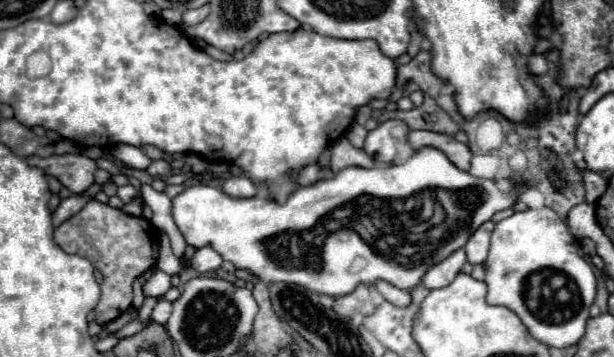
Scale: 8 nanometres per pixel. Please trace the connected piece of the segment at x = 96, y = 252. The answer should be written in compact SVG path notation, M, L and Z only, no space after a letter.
M91 199L75 217L63 221L55 229L55 243L65 253L75 253L93 263L101 271L101 299L95 307L95 321L105 325L129 309L133 301L133 281L157 263L159 231L151 221L133 217L121 209L113 209L105 203Z

